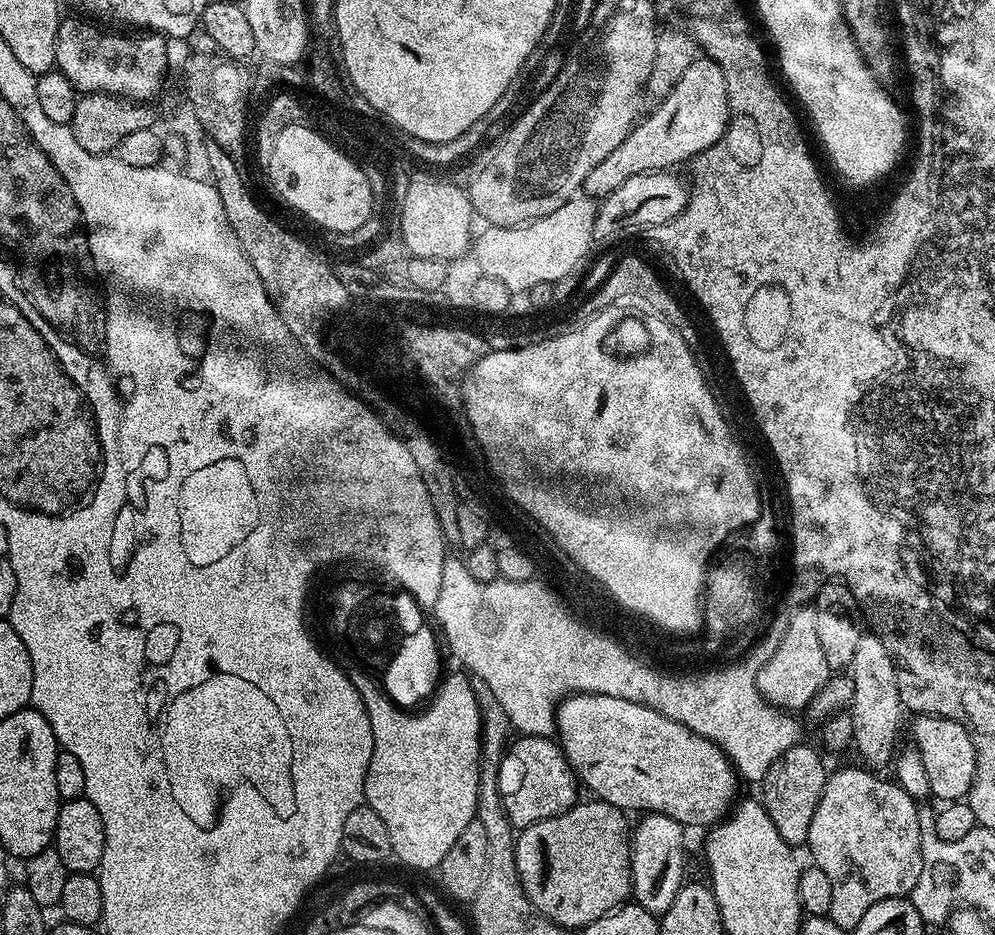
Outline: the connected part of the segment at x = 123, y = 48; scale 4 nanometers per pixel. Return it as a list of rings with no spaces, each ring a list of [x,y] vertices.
[[[61,19],[58,26],[58,42],[56,43],[56,68],[76,87],[77,93],[105,92],[107,96],[123,96],[125,100],[152,102],[164,88],[164,75],[168,72],[168,48],[165,37],[159,34],[136,34],[131,40],[128,36],[115,36],[95,28],[87,19]]]

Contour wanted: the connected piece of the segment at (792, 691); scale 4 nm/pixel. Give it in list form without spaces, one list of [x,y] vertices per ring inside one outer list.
[[[800,606],[795,611],[787,619],[788,629],[778,650],[774,650],[770,662],[766,662],[766,666],[762,666],[762,670],[756,675],[756,685],[764,699],[773,708],[783,708],[792,714],[799,713],[799,708],[800,711],[807,709],[811,700],[830,679],[830,669],[822,654],[821,643],[818,642],[815,607]]]

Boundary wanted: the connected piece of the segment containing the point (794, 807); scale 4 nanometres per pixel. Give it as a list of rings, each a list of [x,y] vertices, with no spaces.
[[[807,742],[790,746],[786,754],[768,767],[762,781],[762,803],[766,814],[770,814],[770,822],[774,822],[778,834],[782,834],[782,842],[793,846],[807,845],[810,821],[814,818],[814,810],[818,810],[818,802],[829,775],[829,769],[824,769],[823,758]]]

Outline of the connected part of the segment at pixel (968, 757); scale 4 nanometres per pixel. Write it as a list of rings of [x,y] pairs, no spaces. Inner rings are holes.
[[[917,715],[912,724],[911,743],[921,755],[929,778],[929,790],[940,802],[960,802],[967,797],[976,777],[976,751],[972,736],[958,722],[941,716]]]

